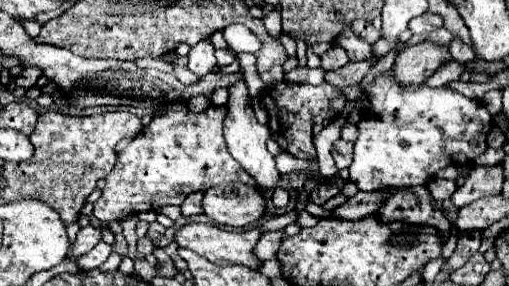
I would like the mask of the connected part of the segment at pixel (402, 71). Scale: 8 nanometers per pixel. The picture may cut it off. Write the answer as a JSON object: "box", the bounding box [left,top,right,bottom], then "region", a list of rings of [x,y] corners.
{"box":[394,42,452,84],"region":[[[420,42],[406,48],[394,62],[394,74],[400,84],[422,84],[430,78],[442,64],[450,62],[452,56],[446,46],[434,42]]]}

